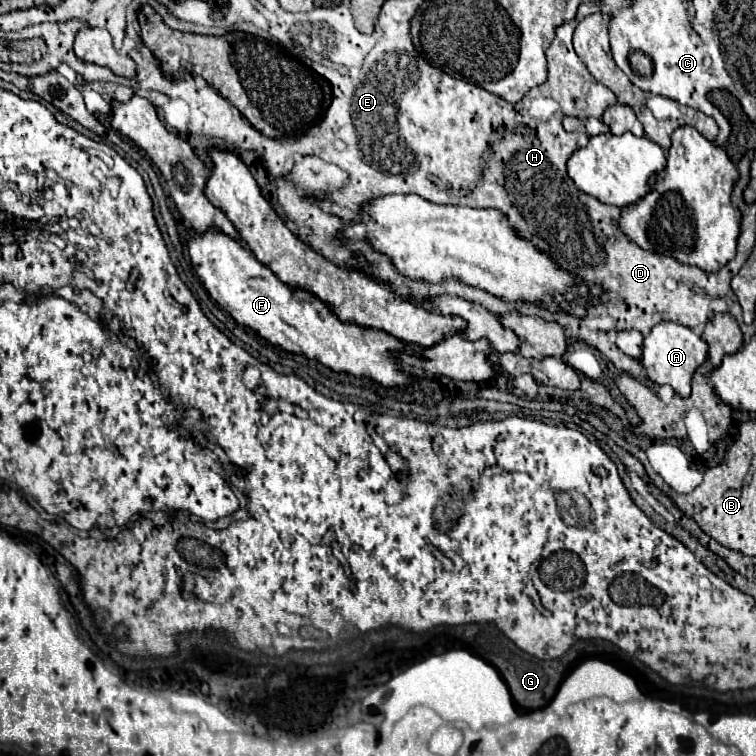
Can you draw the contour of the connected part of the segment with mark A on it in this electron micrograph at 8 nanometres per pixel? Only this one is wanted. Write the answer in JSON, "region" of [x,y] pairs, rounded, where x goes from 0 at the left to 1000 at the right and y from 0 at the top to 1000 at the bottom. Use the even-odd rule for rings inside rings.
{"region":[[[872,426],[851,452],[848,481],[856,489],[856,497],[869,508],[885,508],[898,524],[909,526],[914,521],[914,500],[919,489],[933,479],[935,458],[933,452],[909,431],[893,426]]]}

